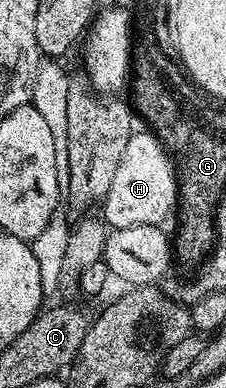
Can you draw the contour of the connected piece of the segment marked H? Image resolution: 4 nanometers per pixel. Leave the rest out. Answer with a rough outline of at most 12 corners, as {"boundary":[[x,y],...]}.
{"boundary":[[151,131],[133,132],[102,202],[112,229],[163,226],[178,170]]}

